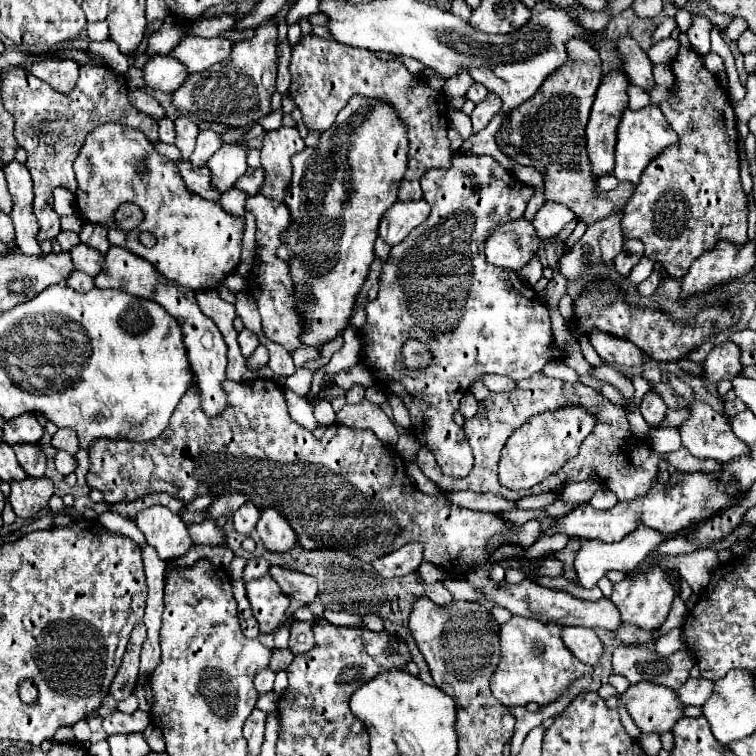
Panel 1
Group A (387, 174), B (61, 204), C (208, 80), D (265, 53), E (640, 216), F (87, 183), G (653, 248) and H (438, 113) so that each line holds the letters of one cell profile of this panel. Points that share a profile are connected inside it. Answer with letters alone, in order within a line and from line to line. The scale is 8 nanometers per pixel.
A
B
C D
E G
F
H

